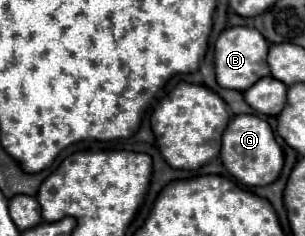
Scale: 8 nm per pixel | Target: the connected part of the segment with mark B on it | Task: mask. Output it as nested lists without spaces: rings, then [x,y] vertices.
[[[249,26],[225,28],[215,42],[215,72],[217,72],[219,86],[245,92],[259,78],[269,76],[267,52],[269,52],[269,44],[267,40],[263,40],[263,34],[259,30]]]

